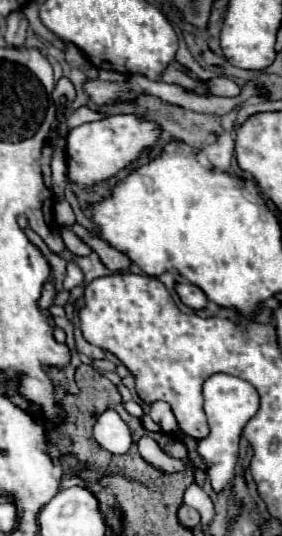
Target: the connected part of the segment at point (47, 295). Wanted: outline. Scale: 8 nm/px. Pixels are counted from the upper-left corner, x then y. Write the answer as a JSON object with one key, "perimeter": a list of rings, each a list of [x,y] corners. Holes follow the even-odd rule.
{"perimeter":[[[47,282],[45,288],[43,288],[43,292],[41,292],[41,298],[39,298],[39,302],[37,302],[39,310],[47,312],[47,308],[53,304],[53,296],[55,296],[55,292],[53,292],[53,288],[51,288],[51,282]],[[47,286],[49,286],[49,288],[47,288]]]}

